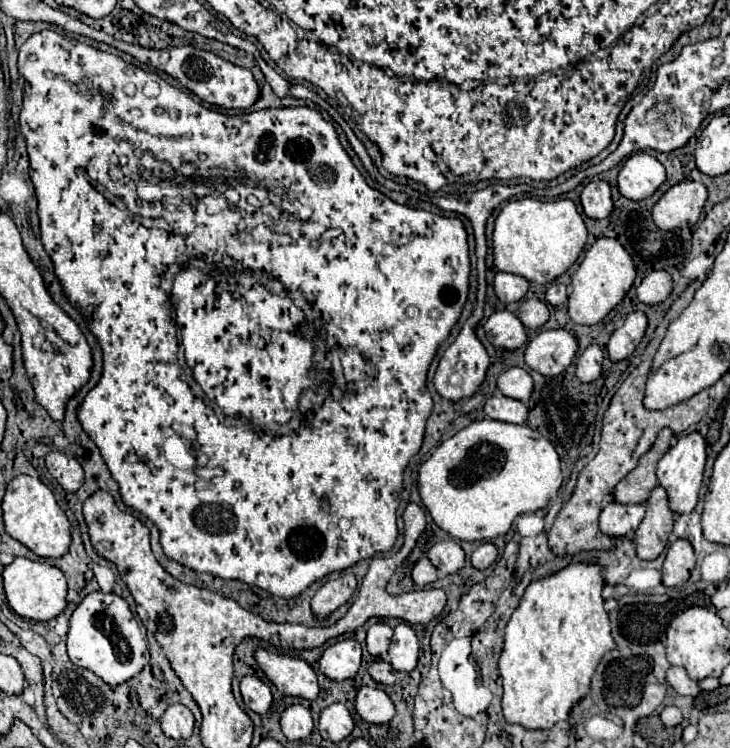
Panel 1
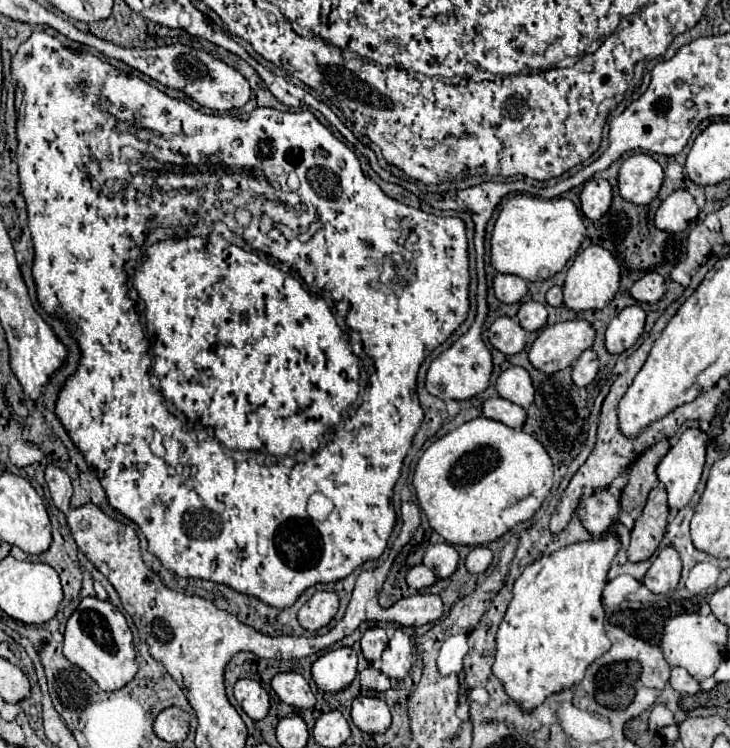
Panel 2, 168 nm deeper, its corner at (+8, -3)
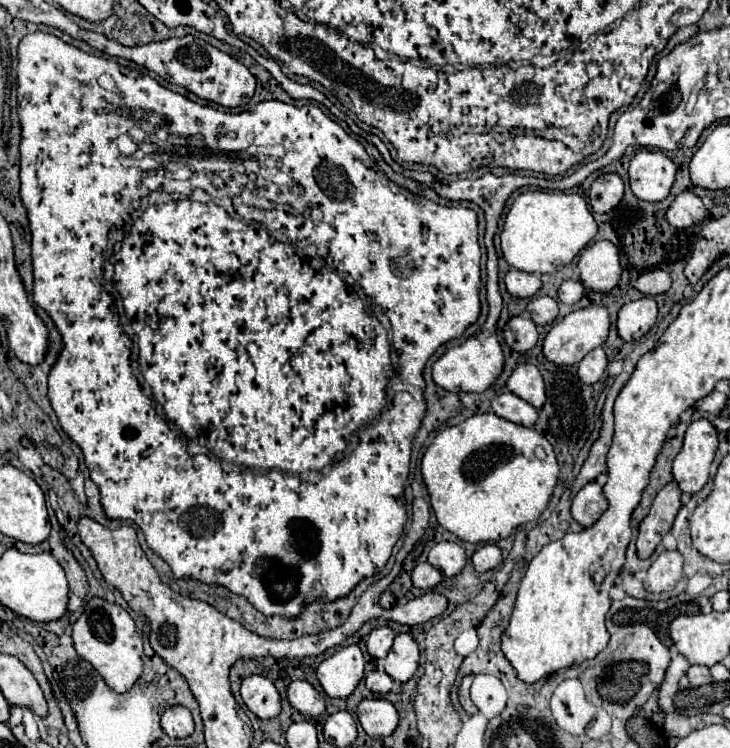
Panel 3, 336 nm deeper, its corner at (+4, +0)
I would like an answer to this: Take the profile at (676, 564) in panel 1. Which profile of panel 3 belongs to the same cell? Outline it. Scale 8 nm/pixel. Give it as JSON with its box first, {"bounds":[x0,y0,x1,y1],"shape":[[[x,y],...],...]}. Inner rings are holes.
{"bounds":[644,550,682,592],"shape":[[[664,550],[652,562],[644,578],[644,590],[648,592],[668,592],[682,578],[682,554],[678,550]]]}

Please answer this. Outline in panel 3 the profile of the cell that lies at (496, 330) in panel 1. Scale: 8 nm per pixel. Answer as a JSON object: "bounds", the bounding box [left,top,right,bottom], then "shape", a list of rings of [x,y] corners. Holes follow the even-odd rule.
{"bounds":[504,316,538,352],"shape":[[[514,316],[504,330],[504,340],[512,350],[518,352],[528,352],[530,348],[536,346],[538,342],[538,330],[536,324],[530,318],[524,316]]]}

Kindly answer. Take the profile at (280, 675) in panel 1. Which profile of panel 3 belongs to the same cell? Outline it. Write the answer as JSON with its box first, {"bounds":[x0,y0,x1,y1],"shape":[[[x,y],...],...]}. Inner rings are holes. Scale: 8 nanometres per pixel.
{"bounds":[288,680,326,718],"shape":[[[294,680],[288,686],[288,700],[290,700],[292,708],[296,708],[300,714],[304,714],[308,718],[316,718],[316,716],[324,714],[324,710],[326,710],[322,694],[318,690],[314,690],[314,686],[308,684],[306,680]]]}

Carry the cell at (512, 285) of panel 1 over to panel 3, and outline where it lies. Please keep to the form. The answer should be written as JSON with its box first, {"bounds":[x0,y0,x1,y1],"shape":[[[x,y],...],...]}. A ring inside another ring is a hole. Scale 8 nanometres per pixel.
{"bounds":[504,268,542,298],"shape":[[[514,268],[506,274],[504,282],[506,282],[508,292],[514,298],[530,298],[530,296],[534,296],[542,288],[540,276],[528,274],[528,272],[520,272],[520,270],[514,270]]]}

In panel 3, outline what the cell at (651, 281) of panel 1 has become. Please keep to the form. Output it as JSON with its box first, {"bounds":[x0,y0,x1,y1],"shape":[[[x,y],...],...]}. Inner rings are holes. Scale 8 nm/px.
{"bounds":[634,270,670,296],"shape":[[[650,270],[650,272],[642,274],[634,286],[636,286],[636,290],[640,290],[646,296],[656,296],[670,288],[670,276],[664,270]]]}

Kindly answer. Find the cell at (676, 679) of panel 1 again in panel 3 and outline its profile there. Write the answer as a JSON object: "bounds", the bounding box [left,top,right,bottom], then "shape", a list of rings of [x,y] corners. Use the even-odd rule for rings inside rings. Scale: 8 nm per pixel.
{"bounds":[688,664,712,686],"shape":[[[694,664],[690,666],[688,670],[688,680],[692,686],[704,686],[704,684],[712,684],[712,674],[710,674],[710,668],[708,666],[702,666],[702,664]]]}

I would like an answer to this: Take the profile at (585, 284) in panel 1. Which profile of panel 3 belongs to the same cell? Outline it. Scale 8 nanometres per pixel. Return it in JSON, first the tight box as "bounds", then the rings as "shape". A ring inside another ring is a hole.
{"bounds":[578,240,620,292],"shape":[[[600,240],[590,244],[578,262],[580,280],[594,292],[608,292],[620,280],[620,258],[618,248],[608,242]]]}

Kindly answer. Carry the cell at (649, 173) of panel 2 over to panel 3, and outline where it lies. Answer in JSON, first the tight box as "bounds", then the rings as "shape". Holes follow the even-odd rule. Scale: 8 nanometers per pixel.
{"bounds":[630,150,676,202],"shape":[[[642,150],[630,162],[630,188],[640,200],[660,202],[670,194],[676,170],[676,164],[660,150]]]}

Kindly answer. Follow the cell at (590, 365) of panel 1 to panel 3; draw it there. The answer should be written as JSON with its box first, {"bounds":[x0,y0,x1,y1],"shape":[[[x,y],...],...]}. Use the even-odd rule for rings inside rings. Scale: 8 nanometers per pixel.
{"bounds":[578,348,608,384],"shape":[[[594,348],[578,364],[578,376],[580,376],[580,380],[586,382],[586,384],[596,384],[602,378],[602,374],[606,370],[606,364],[608,362],[606,362],[604,350],[602,348]]]}

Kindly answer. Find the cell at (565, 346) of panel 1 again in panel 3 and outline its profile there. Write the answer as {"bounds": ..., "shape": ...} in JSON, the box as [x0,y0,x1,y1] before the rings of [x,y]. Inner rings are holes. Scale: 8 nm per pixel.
{"bounds":[544,304,610,364],"shape":[[[592,304],[588,308],[574,310],[550,328],[548,336],[544,338],[544,356],[554,364],[576,364],[590,350],[594,350],[606,342],[608,330],[610,330],[610,314],[604,306]]]}

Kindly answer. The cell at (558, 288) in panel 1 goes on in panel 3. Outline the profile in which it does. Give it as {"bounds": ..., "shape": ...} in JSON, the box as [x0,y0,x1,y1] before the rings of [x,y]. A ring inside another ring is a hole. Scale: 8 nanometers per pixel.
{"bounds":[558,280,584,304],"shape":[[[566,280],[558,288],[558,300],[564,304],[574,304],[584,296],[584,284],[580,280]]]}

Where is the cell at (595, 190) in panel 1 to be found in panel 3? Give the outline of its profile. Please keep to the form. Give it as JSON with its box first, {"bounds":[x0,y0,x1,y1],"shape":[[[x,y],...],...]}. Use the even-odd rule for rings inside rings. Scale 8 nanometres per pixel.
{"bounds":[590,174,624,212],"shape":[[[602,174],[592,182],[590,206],[594,212],[610,212],[624,196],[624,182],[618,174]]]}

